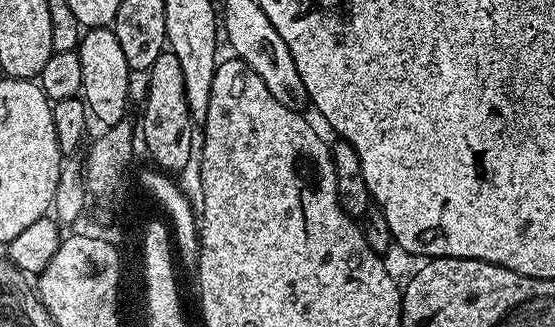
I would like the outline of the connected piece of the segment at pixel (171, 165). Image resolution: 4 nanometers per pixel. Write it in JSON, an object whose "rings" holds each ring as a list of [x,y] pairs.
{"rings":[[[163,50],[160,58],[148,69],[150,81],[146,84],[146,109],[142,112],[140,136],[146,139],[146,148],[155,165],[165,173],[177,174],[190,164],[190,151],[196,148],[196,122],[190,117],[188,98],[184,94],[184,73],[176,54]]]}

